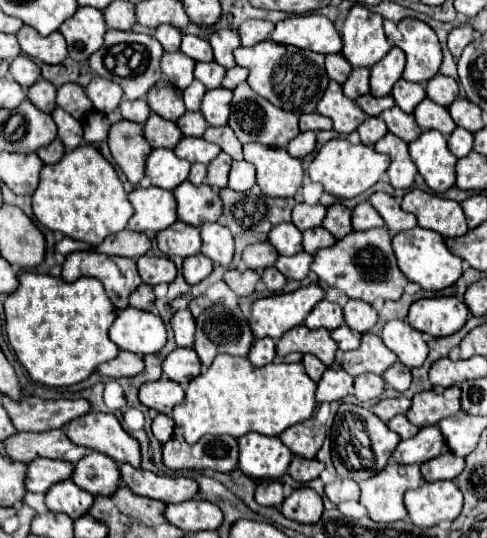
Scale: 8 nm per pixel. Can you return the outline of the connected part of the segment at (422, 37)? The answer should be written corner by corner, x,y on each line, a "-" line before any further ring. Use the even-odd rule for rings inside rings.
404,17
398,23
400,39
394,41
406,53
404,79
424,85
430,81
442,63
442,49
436,33
424,21
414,17

